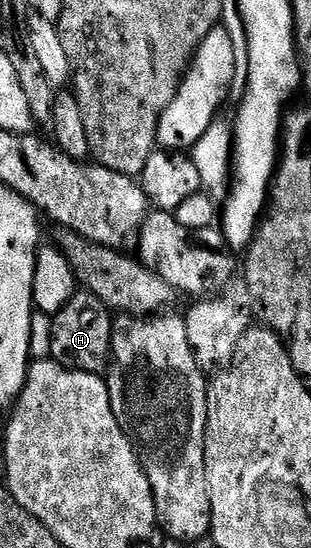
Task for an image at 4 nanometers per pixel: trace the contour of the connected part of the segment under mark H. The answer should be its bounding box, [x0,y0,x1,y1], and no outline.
[48,289,115,374]

